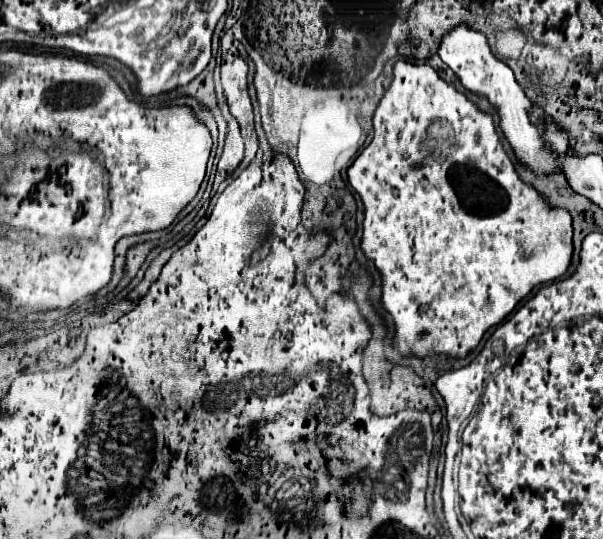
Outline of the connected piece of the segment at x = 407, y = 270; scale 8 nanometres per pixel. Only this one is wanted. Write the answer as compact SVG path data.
M399 60L393 68L393 82L389 90L385 92L383 100L379 102L375 116L373 116L373 128L375 128L375 138L369 146L361 150L357 160L349 168L349 184L353 190L361 196L365 204L365 222L363 222L363 252L367 258L375 262L383 276L383 306L391 312L395 318L395 346L399 348L401 354L417 354L417 356L427 356L427 354L449 354L463 358L467 356L469 350L473 350L483 334L501 324L523 300L527 294L533 292L533 288L553 282L561 278L573 258L573 228L571 228L571 214L563 208L549 208L549 204L527 184L523 184L513 168L513 162L503 150L503 144L495 132L493 116L481 112L471 100L465 98L465 94L457 92L451 84L441 80L441 76L429 66L429 64L411 64L405 60Z

